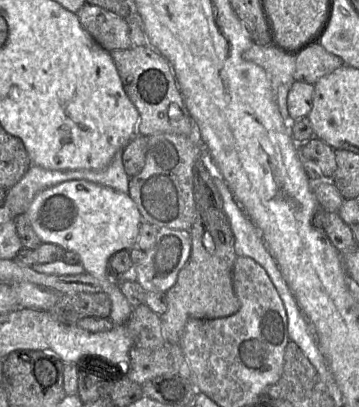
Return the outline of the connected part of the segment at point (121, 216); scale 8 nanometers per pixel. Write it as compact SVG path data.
M86 180L64 181L38 193L25 215L42 243L56 244L78 254L80 265L98 280L101 292L110 299L110 320L114 325L126 324L132 306L120 289L119 277L109 271L109 259L120 250L131 250L137 242L143 220L129 194Z

